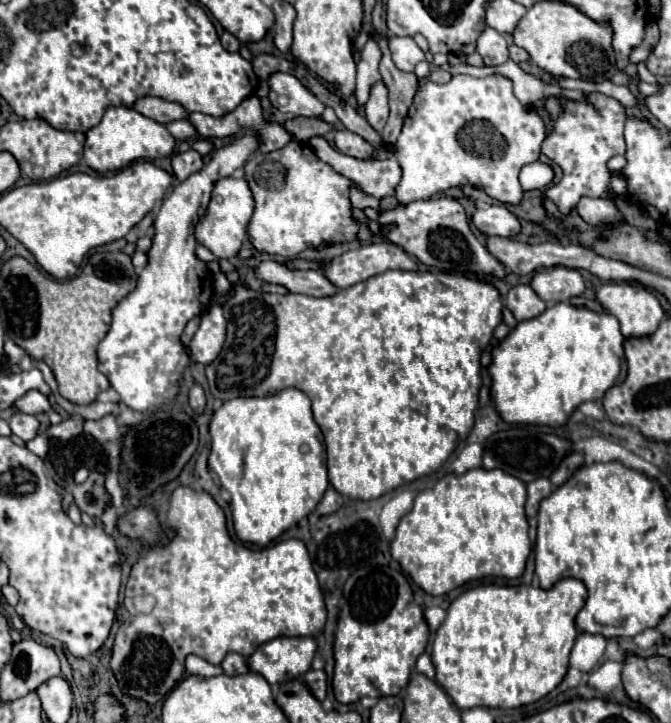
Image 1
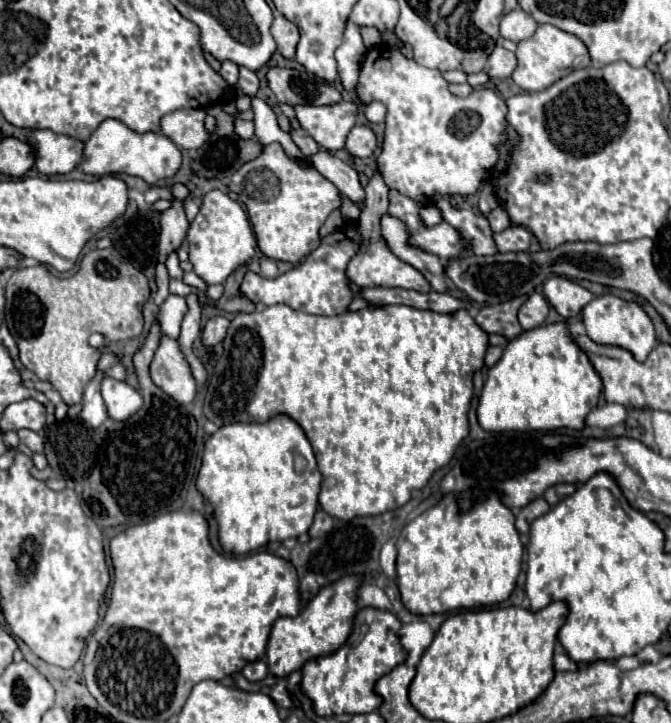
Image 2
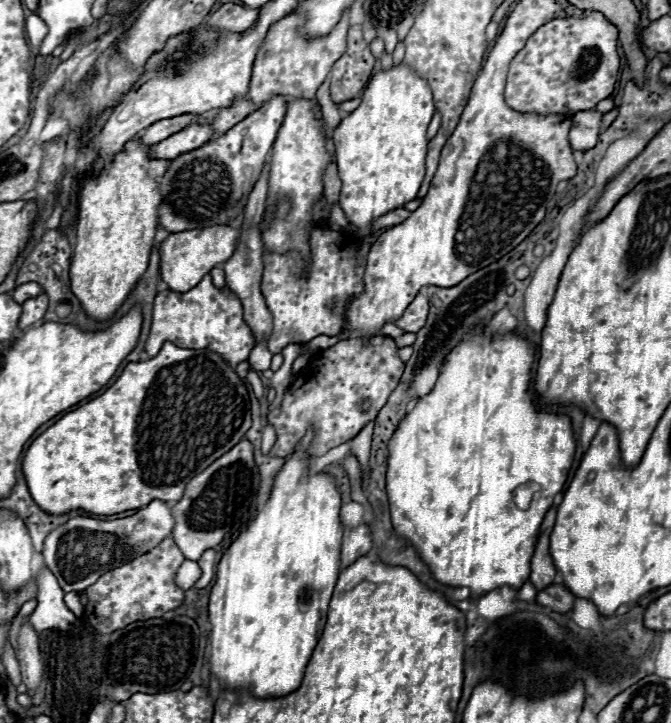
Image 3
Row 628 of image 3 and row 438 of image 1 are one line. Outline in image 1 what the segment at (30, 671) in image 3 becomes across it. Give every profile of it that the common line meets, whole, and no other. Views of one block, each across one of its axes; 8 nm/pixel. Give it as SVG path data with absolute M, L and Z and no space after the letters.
M16 412L10 418L10 428L12 428L12 434L16 434L24 442L28 442L38 434L38 420L36 420L36 416Z

